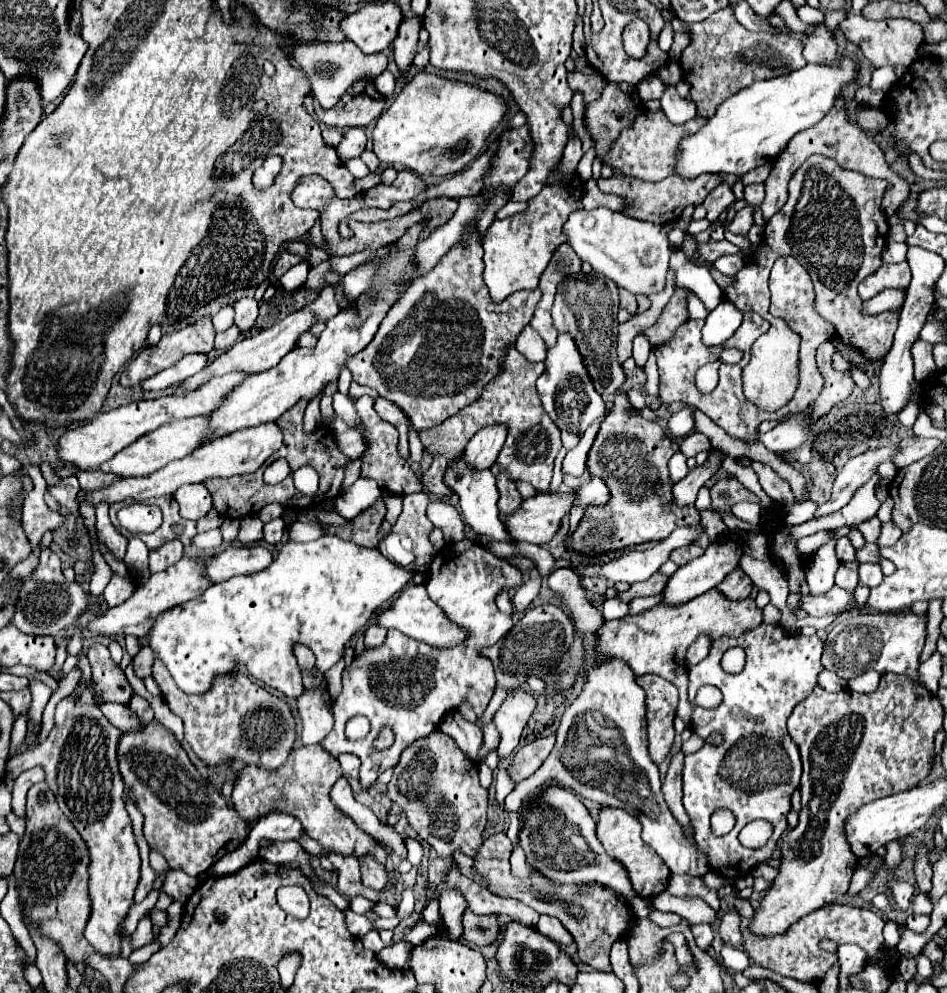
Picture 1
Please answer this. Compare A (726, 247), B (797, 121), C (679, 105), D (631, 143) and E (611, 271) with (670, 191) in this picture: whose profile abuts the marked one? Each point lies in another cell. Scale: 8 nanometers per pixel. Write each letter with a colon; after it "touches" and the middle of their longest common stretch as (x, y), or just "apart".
A: apart
B: touches (695, 177)
C: apart
D: touches (648, 180)
E: touches (645, 220)

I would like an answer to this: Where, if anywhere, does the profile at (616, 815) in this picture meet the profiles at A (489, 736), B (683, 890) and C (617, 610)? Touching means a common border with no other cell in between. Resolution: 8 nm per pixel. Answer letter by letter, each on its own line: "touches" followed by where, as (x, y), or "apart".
A: apart
B: touches (668, 880)
C: apart

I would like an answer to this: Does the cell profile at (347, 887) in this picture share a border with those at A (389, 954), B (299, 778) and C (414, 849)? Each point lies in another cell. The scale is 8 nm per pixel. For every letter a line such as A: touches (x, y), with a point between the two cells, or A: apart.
A: apart
B: touches (343, 855)
C: apart

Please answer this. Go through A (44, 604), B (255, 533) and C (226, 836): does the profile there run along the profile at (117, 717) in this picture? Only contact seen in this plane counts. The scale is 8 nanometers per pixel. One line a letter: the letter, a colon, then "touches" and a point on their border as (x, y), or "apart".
A: apart
B: apart
C: touches (135, 729)

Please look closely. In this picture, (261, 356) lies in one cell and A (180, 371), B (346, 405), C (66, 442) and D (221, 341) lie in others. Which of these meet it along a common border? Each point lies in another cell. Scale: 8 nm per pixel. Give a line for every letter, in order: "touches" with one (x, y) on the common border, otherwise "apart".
A: touches (196, 372)
B: apart
C: touches (216, 376)
D: touches (232, 344)

